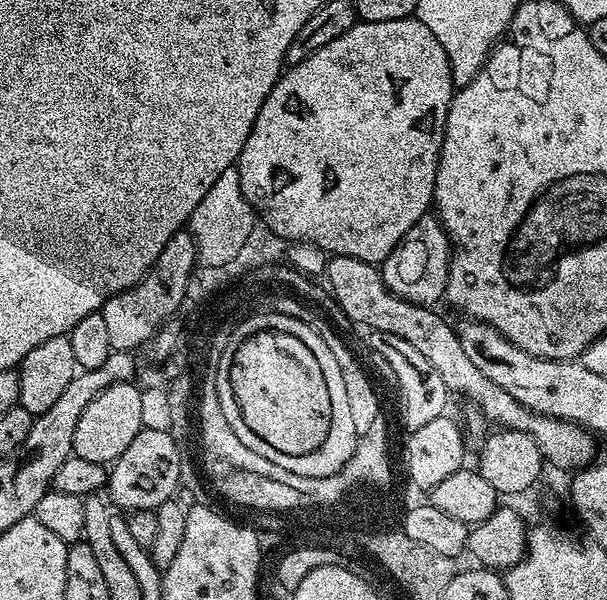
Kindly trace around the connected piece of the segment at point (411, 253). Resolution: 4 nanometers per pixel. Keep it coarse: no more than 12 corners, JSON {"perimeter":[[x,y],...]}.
{"perimeter":[[422,216],[381,265],[403,300],[447,295],[451,239]]}

